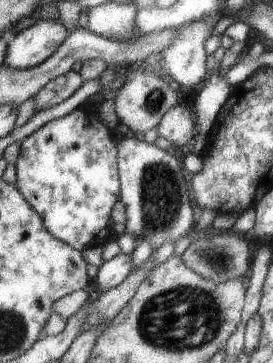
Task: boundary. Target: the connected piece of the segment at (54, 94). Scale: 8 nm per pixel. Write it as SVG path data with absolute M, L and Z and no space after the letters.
M72 70L49 80L45 85L33 96L35 114L41 110L52 108L60 102L64 102L66 98L70 98L85 81Z

